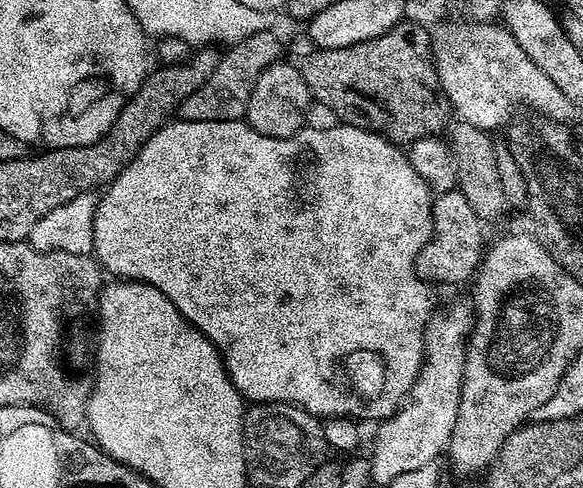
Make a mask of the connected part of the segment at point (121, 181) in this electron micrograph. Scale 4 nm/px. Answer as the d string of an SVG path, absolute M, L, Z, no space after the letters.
M244 119L238 121L169 120L167 125L163 125L140 148L136 158L112 180L111 185L103 190L104 197L102 193L102 196L97 200L96 214L92 224L92 248L97 262L107 272L109 269L113 273L111 275L113 278L126 281L144 281L147 285L153 285L158 291L162 291L162 295L166 295L166 299L170 299L170 303L174 303L174 307L178 307L180 314L190 324L198 327L198 331L202 331L206 335L206 339L210 339L210 343L214 343L214 347L220 352L220 357L224 361L224 366L234 383L234 387L244 398L245 402L267 403L269 401L284 401L288 405L296 405L299 409L306 409L309 413L313 413L314 416L321 419L343 418L345 415L349 415L351 418L359 419L361 422L372 421L371 423L379 423L390 415L394 415L396 410L404 404L406 398L411 394L416 377L420 373L420 364L424 361L424 343L420 339L411 341L408 337L402 338L401 341L396 337L390 338L389 341L375 341L372 337L364 337L359 341L356 337L362 336L363 333L372 333L376 328L384 329L387 327L388 321L420 321L419 323L427 323L432 318L433 312L437 308L436 297L432 294L433 286L417 277L416 257L422 251L422 247L426 247L426 243L432 237L432 203L434 194L429 189L428 184L422 179L422 175L418 175L418 171L414 171L414 167L410 167L410 159L407 152L396 142L389 141L381 133L371 133L368 129L359 129L353 125L343 123L335 124L330 126L329 129L304 127L300 132L289 137L272 137L269 134L259 134Z

